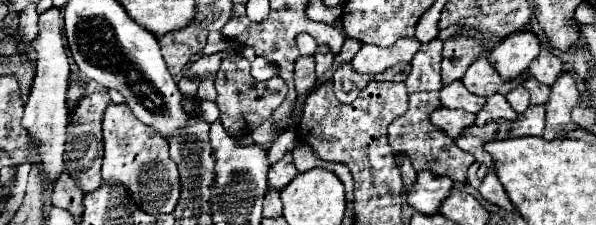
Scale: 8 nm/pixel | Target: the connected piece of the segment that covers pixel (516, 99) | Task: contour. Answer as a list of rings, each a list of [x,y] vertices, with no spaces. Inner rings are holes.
[[[518,84],[512,92],[508,92],[506,98],[508,98],[510,106],[512,106],[518,114],[522,114],[522,112],[530,106],[530,94],[528,94],[528,90],[524,90],[522,84]]]

